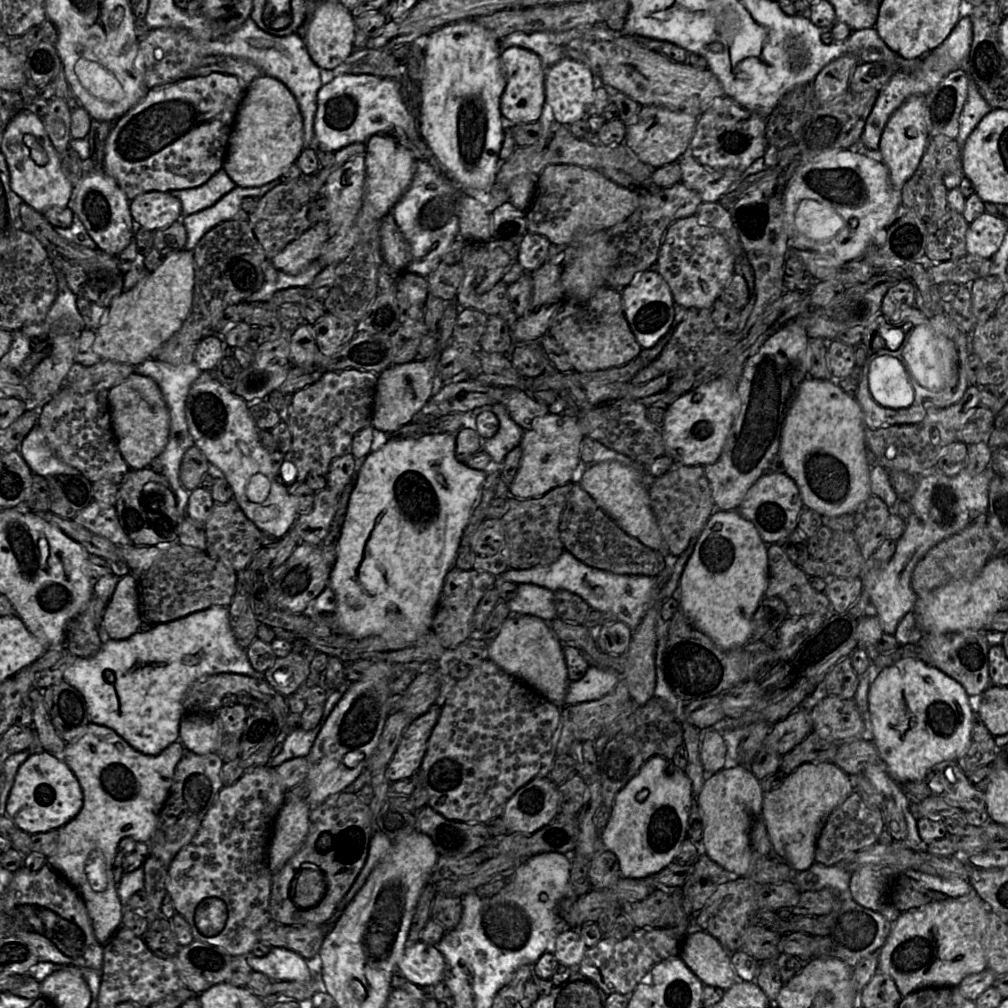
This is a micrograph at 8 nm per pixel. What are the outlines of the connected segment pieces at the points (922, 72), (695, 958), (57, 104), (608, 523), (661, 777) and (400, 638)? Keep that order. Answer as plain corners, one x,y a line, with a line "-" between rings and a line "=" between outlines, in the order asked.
919,68
913,72
896,72
879,91
873,109
867,118
861,144
871,150
878,150
883,130
892,114
912,95
927,95
944,78
939,71
=
691,923
690,931
681,946
680,957
704,985
718,986
726,991
741,980
731,964
731,953
715,937
=
53,98
48,104
48,111
43,117
46,132
57,150
62,155
69,148
71,138
71,110
64,99
=
578,481
572,482
566,505
561,513
559,523
560,538
566,551
584,564
599,570
618,575
656,577
665,567
665,556
623,531
582,488
=
653,756
617,793
609,820
599,835
600,845
617,856
622,877
638,879
656,874
675,861
687,837
691,806
692,783
685,771
677,768
672,759
=
456,432
418,438
389,438
364,459
350,494
329,586
337,598
335,613
342,631
362,639
380,636
409,646
432,629
444,579
461,546
464,531
481,499
487,470
476,470
456,458

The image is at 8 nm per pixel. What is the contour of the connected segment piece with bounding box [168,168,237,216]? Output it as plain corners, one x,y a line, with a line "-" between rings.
221,168
200,186
168,192
181,201
182,215
188,216
213,206
235,187
236,184

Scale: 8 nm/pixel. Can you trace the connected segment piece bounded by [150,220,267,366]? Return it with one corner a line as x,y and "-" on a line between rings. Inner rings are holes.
228,220
218,224
200,239
192,252
195,279
191,311
180,329
150,358
173,366
193,362
199,341
203,337
216,334
212,329
222,312
231,305
245,301
259,291
265,282
262,263
267,256
249,220

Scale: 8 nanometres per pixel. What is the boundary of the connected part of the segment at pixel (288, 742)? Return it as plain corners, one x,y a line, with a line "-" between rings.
322,719
313,729
304,730
301,727
295,729
282,741
281,752
272,758
268,765
276,768
283,762
296,757
307,757
314,741
327,719

